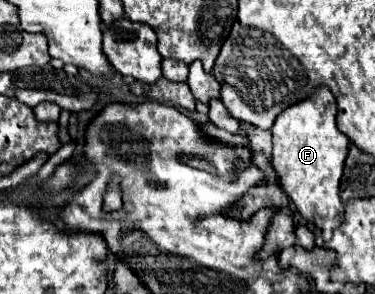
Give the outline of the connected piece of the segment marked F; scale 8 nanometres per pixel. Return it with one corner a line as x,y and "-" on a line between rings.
318,88
310,100
302,100
282,114
272,126
272,166
286,196
306,222
322,228
324,240
342,224
342,200
338,196
344,160
350,140
336,126
338,106
328,88

